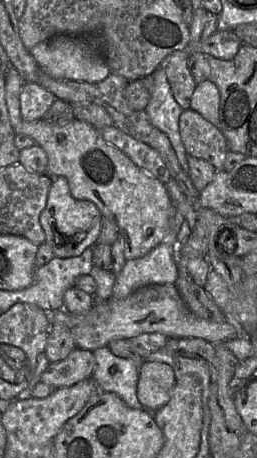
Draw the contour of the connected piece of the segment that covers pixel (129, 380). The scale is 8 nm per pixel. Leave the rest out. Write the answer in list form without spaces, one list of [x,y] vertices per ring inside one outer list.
[[[108,346],[94,350],[93,354],[96,368],[92,378],[100,392],[118,395],[130,408],[150,411],[137,398],[139,364],[130,358],[116,356]]]

